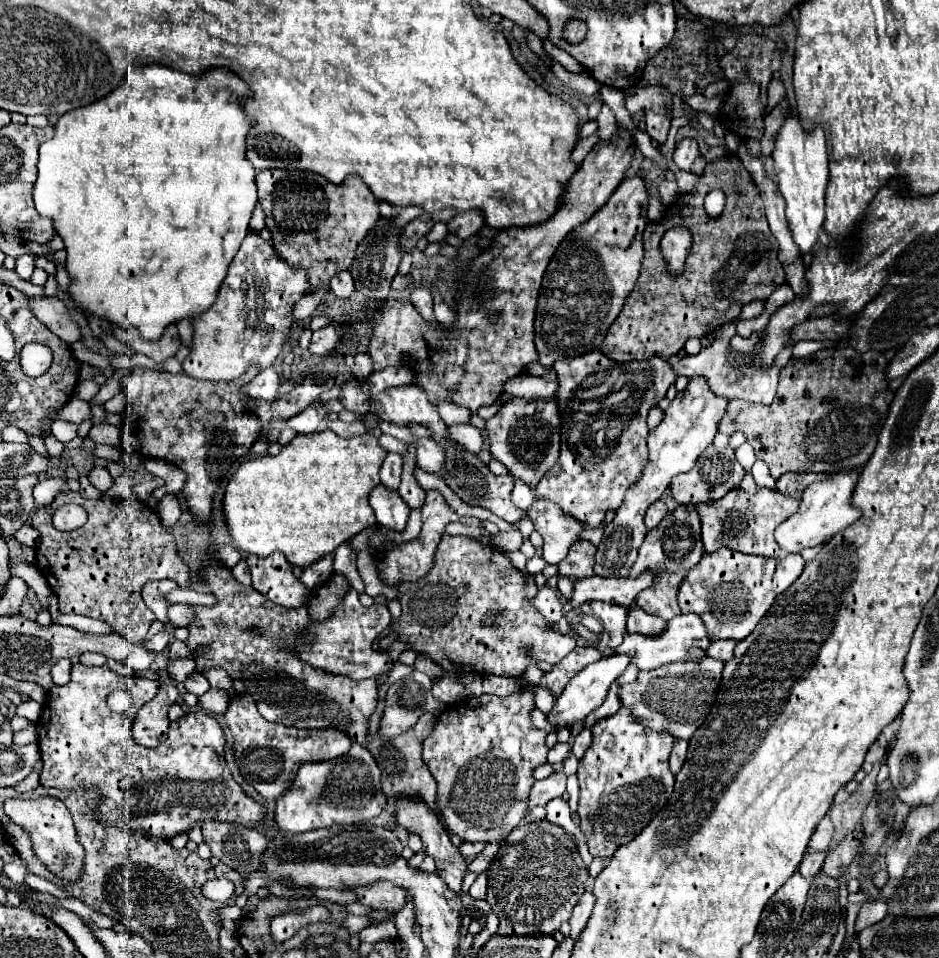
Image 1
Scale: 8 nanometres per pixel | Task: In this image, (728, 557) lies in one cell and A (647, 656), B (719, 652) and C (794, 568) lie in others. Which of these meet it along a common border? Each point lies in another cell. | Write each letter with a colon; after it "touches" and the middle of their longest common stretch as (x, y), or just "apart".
A: touches (703, 623)
B: touches (727, 638)
C: touches (773, 574)

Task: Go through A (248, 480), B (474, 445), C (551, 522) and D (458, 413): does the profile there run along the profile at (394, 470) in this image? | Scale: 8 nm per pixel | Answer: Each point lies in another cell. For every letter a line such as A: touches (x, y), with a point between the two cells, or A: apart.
A: touches (381, 466)
B: apart
C: apart
D: apart

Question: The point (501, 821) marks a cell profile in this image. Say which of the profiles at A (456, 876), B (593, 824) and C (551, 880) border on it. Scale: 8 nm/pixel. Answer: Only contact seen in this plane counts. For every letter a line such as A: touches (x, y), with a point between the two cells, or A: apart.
A: touches (443, 821)
B: apart
C: touches (512, 830)

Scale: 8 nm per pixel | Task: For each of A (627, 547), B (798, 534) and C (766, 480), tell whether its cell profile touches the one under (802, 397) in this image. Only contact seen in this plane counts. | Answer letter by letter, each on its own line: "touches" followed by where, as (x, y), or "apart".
A: touches (722, 415)
B: touches (842, 470)
C: touches (768, 468)

